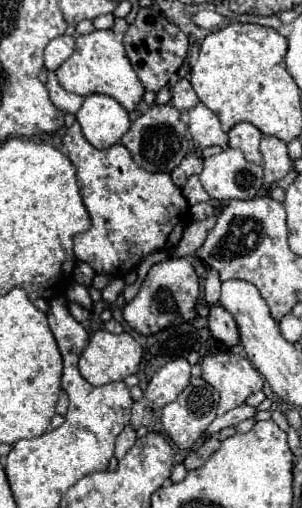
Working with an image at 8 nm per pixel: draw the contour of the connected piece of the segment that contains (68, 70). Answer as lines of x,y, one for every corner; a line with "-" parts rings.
117,18
111,30
95,30
87,36
75,38
75,52
55,70
59,84
79,96
87,94
107,94
115,98
127,112
133,112
137,104
143,100
143,86
131,68
131,62
123,48
123,34
127,30
125,18

